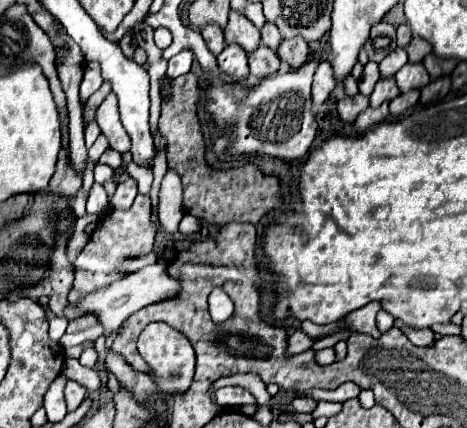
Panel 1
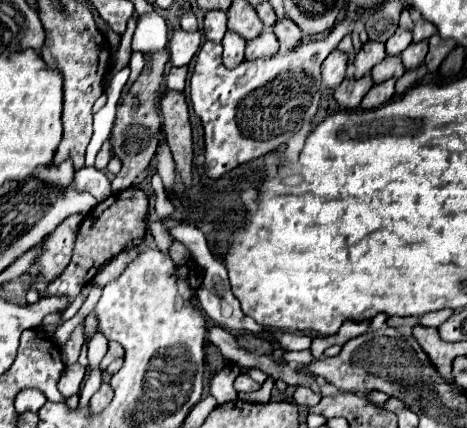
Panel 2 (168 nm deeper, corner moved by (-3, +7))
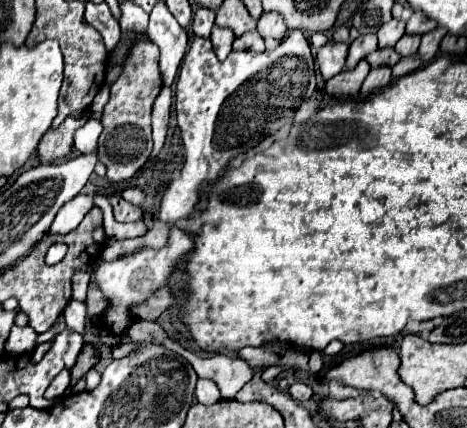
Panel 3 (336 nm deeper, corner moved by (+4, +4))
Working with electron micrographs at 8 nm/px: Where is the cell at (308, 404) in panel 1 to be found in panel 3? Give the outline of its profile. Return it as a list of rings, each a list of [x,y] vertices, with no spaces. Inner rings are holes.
[[[293,383],[287,391],[289,391],[289,395],[291,395],[295,401],[299,401],[299,403],[305,403],[305,401],[311,399],[311,387],[307,387],[307,385],[303,385],[303,383]]]

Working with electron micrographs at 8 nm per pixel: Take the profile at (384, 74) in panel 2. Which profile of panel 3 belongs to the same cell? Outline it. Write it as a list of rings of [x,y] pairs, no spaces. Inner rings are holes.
[[[385,47],[385,49],[377,49],[373,53],[369,53],[365,59],[369,61],[371,67],[379,67],[379,65],[389,65],[393,67],[399,61],[401,55],[397,55],[397,51],[393,47]]]

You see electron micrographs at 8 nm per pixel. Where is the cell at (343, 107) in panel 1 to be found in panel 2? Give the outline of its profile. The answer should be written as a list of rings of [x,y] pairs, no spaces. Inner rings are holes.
[[[364,76],[360,80],[346,78],[336,90],[334,98],[340,104],[342,110],[356,110],[360,106],[360,100],[366,96],[366,92],[372,88],[372,78]]]

